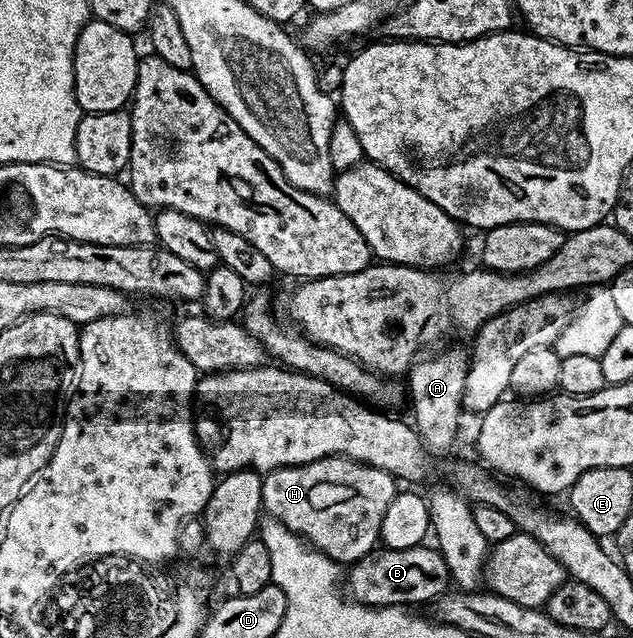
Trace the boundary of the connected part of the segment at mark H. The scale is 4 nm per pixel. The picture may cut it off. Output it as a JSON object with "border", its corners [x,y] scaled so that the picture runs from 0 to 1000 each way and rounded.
{"border":[[[515,715],[487,727],[433,734],[415,746],[412,781],[415,803],[427,813],[464,834],[494,859],[502,859],[517,873],[537,887],[562,884],[585,865],[594,864],[600,851],[602,818],[608,818],[608,806],[624,784],[627,754],[608,737],[596,737],[581,727],[567,727],[547,715]]]}

